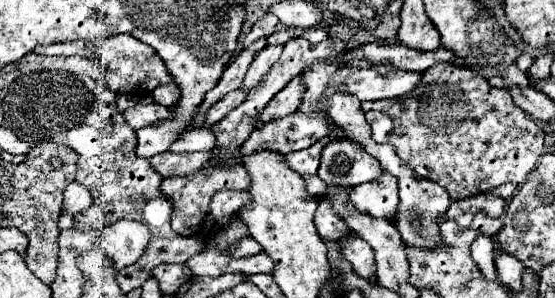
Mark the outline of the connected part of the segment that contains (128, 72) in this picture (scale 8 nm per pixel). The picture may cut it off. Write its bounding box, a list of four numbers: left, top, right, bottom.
[35,34,173,96]

